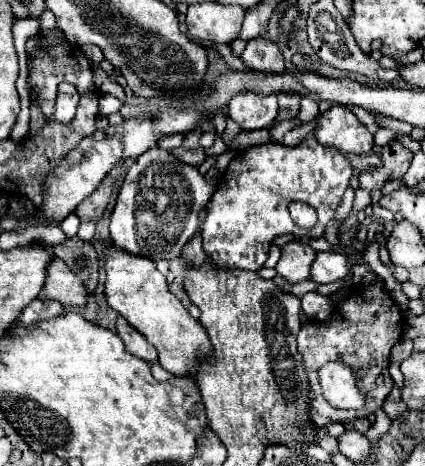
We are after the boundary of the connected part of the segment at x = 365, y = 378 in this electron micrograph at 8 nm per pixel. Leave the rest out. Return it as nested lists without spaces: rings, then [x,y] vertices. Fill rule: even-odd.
[[[376,277],[372,285],[364,285],[364,287],[366,289],[362,295],[352,295],[350,291],[344,299],[340,299],[338,303],[340,307],[326,321],[310,321],[302,325],[298,333],[298,349],[300,349],[304,369],[308,373],[308,383],[310,383],[308,415],[310,415],[310,421],[318,427],[326,427],[330,421],[344,423],[356,417],[368,417],[370,413],[382,407],[386,395],[392,389],[392,379],[388,373],[388,359],[390,359],[390,349],[402,337],[404,315],[400,307],[396,307],[394,301],[390,299],[388,291],[384,289],[384,281],[380,277]],[[330,361],[340,361],[352,367],[352,371],[358,375],[356,381],[358,381],[360,391],[368,397],[368,405],[364,405],[362,409],[344,411],[344,409],[334,409],[322,397],[322,389],[318,383],[318,369]]]

